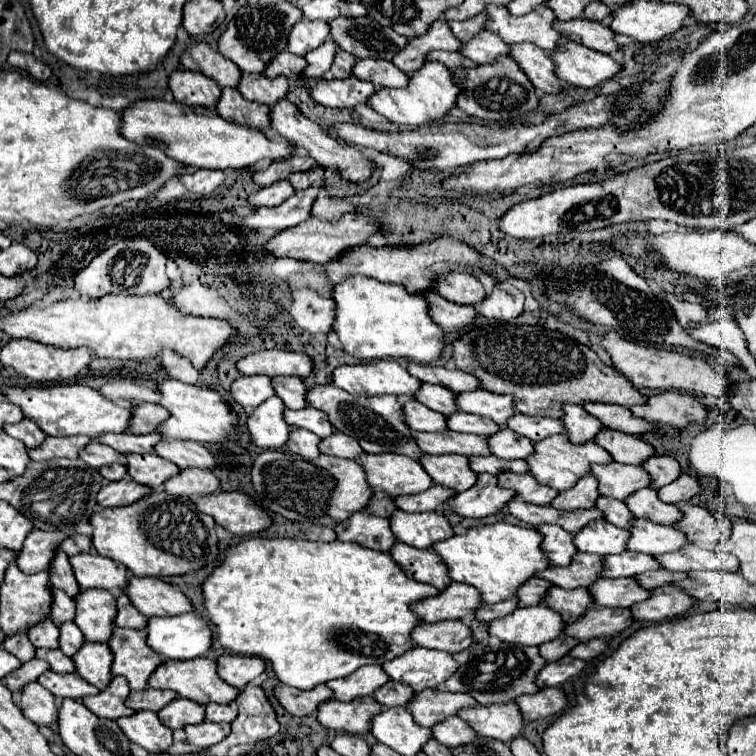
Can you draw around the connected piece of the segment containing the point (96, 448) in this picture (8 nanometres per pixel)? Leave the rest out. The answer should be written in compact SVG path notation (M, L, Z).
M91 441L91 443L81 451L81 459L83 459L87 465L95 467L95 469L99 469L99 467L103 467L103 465L111 465L111 463L119 463L119 465L125 465L125 463L127 463L127 461L125 461L125 455L121 455L121 453L113 451L109 445L97 443L97 441Z

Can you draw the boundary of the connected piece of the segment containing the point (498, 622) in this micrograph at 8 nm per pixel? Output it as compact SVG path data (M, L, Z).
M545 605L523 607L507 619L495 619L489 623L489 633L505 643L515 645L543 645L563 635L565 621L557 611Z

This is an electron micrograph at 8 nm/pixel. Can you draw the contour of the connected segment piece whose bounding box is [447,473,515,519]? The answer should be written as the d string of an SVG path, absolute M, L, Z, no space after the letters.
M481 473L475 487L463 493L457 493L453 499L449 499L447 505L463 517L483 519L499 513L503 507L507 507L507 503L513 497L515 497L515 491L501 487L497 477Z

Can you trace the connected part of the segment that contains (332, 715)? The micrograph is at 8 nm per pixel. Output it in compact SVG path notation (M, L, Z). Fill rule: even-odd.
M373 697L357 699L355 703L339 703L337 699L331 699L331 703L323 703L323 707L319 707L317 719L327 729L365 735L371 731L371 719L381 711L383 707Z

